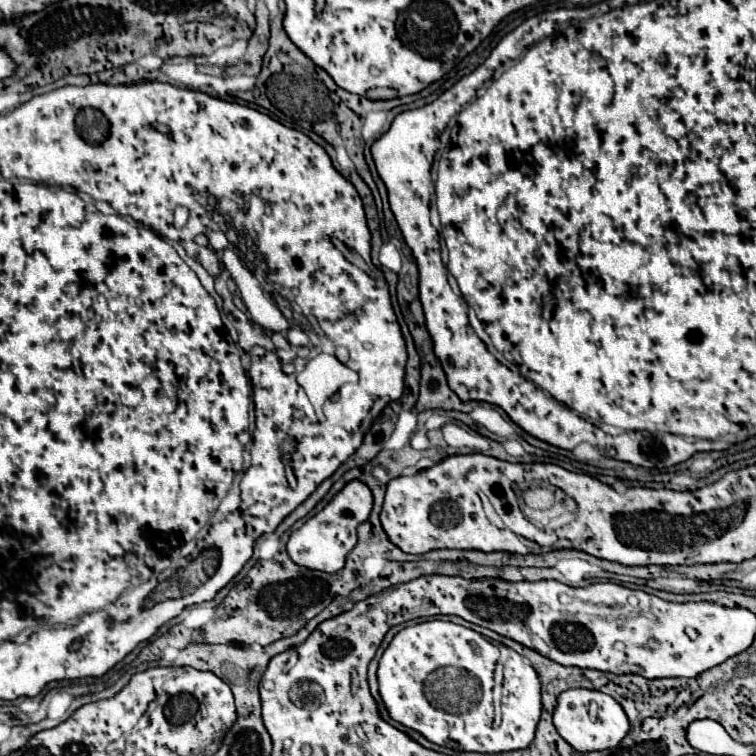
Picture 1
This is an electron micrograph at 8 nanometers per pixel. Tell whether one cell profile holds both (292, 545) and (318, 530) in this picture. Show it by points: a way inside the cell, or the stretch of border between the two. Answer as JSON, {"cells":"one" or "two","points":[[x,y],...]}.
{"cells":"one","points":[[305,538]]}

